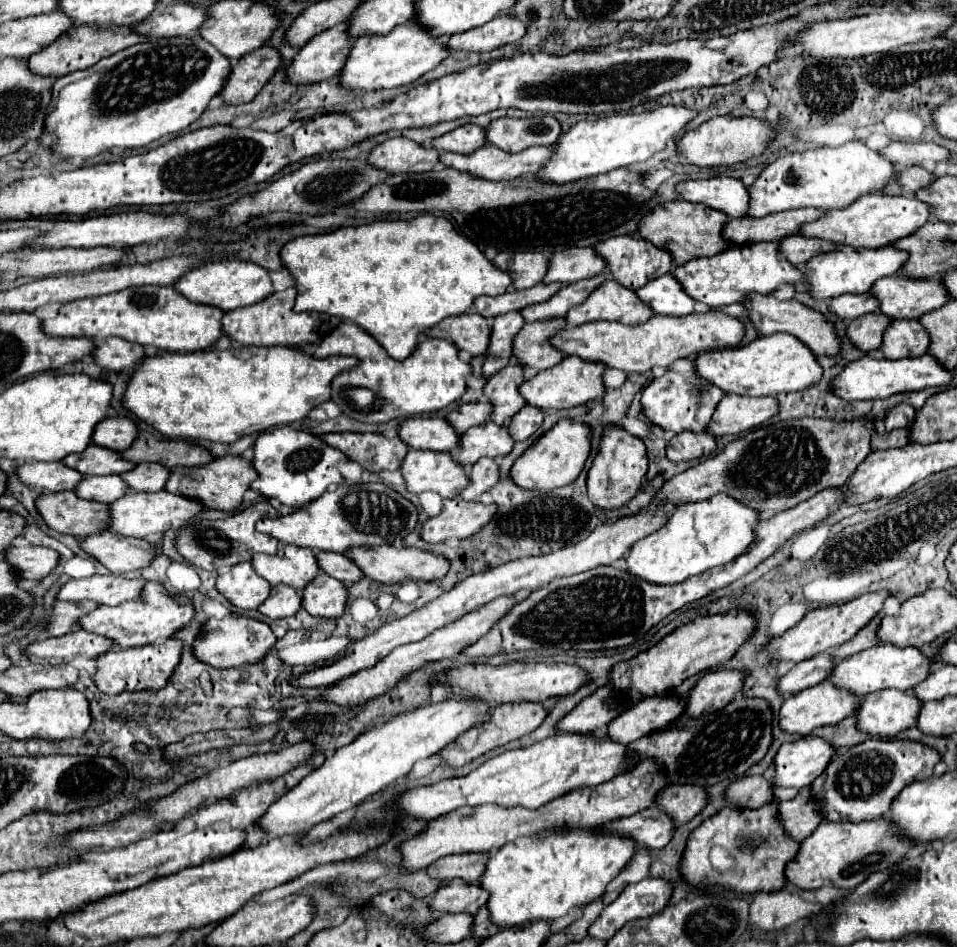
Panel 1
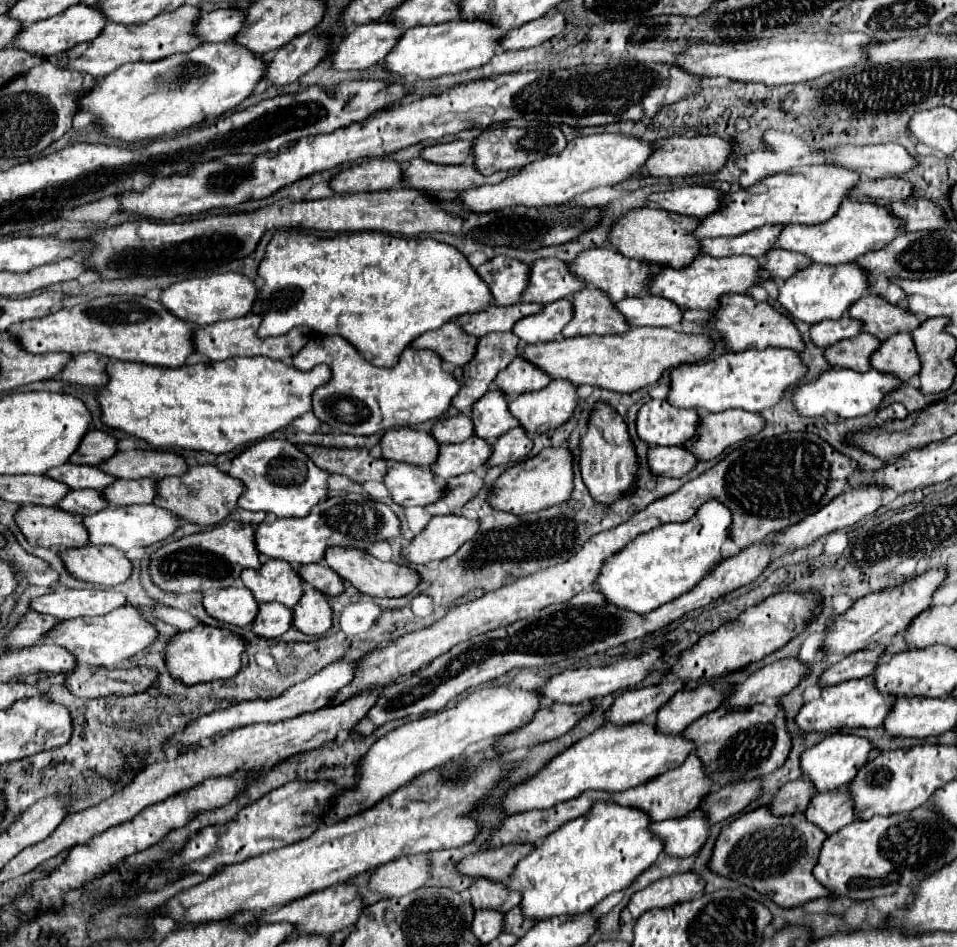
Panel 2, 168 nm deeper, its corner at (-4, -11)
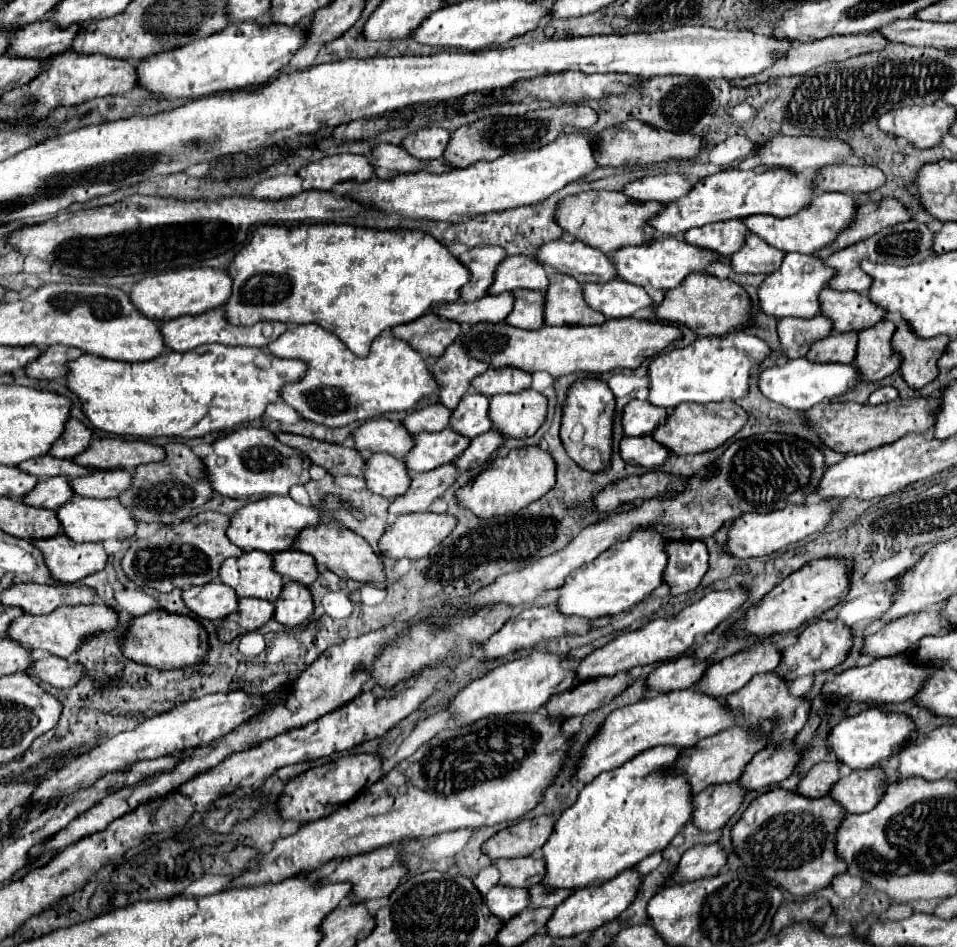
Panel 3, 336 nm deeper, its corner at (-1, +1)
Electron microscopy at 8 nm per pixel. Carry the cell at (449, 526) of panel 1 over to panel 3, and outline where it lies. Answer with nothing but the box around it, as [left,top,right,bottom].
[378,512,456,560]

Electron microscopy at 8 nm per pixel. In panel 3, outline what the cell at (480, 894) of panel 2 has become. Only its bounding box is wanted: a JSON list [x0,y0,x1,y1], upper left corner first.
[496,856,546,888]

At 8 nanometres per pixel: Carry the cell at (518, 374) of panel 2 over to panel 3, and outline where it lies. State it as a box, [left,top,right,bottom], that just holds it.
[472,368,532,398]

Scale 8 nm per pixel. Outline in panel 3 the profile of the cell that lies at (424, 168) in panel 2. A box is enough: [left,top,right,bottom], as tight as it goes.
[372,144,448,176]

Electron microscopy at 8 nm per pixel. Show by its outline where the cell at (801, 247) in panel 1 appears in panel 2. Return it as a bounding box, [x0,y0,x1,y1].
[763,248,811,278]

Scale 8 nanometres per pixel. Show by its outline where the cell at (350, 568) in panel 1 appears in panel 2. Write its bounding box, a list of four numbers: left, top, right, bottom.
[299,562,345,596]

